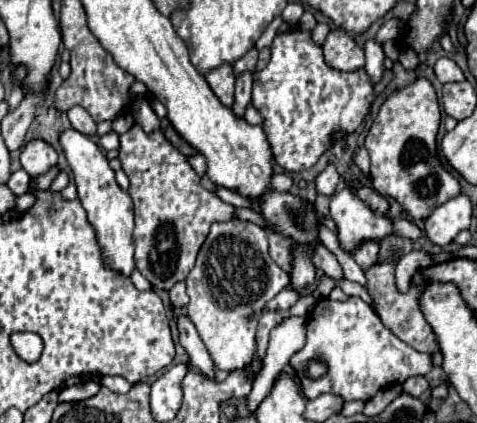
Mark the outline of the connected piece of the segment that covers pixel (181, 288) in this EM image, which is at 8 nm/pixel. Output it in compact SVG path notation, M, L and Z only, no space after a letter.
M177 282L177 284L169 290L169 296L171 296L171 304L173 304L175 308L187 306L189 298L187 298L187 292L185 292L185 282Z

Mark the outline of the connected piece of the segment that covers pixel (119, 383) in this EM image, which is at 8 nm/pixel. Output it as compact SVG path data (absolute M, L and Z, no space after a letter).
M103 376L101 384L107 386L111 392L117 392L117 394L127 394L131 390L131 384L121 376Z

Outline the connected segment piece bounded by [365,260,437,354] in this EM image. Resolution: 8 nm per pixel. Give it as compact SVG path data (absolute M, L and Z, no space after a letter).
M393 260L393 262L381 262L379 266L367 270L367 274L365 274L367 282L369 282L367 290L369 290L369 294L373 296L373 300L377 304L377 314L383 320L383 324L395 336L399 336L403 342L407 342L409 346L413 346L419 352L433 354L433 352L437 352L437 342L435 342L435 336L433 336L429 324L425 322L425 318L423 318L423 314L419 310L419 302L417 302L419 288L411 284L411 288L409 288L407 294L397 292L397 288L395 288L395 264L397 264L397 260Z

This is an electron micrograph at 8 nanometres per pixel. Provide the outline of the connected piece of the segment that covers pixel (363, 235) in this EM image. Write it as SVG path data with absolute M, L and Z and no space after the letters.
M343 188L341 192L337 192L333 198L331 198L331 218L337 226L337 238L339 238L339 244L345 252L353 254L363 242L381 242L383 238L387 236L401 236L401 238L409 238L409 240L419 240L423 236L421 228L409 220L409 218L385 218L385 216L375 216L349 188Z

